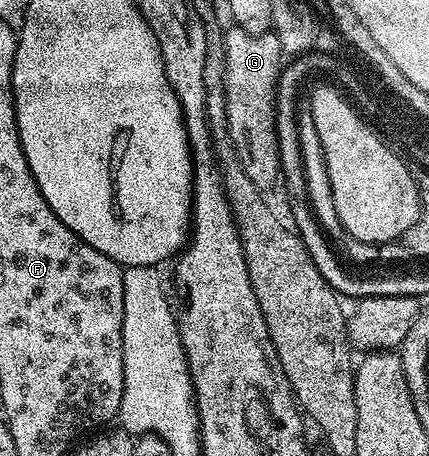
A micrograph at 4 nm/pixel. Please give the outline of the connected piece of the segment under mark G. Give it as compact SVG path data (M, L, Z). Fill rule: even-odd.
M234 24L226 27L223 46L227 49L225 56L225 88L227 89L227 119L231 129L231 139L235 142L235 151L255 185L260 188L278 183L281 178L279 169L279 141L275 131L275 100L279 89L279 75L285 69L285 55L277 36L273 32L254 34L245 32L245 28Z

